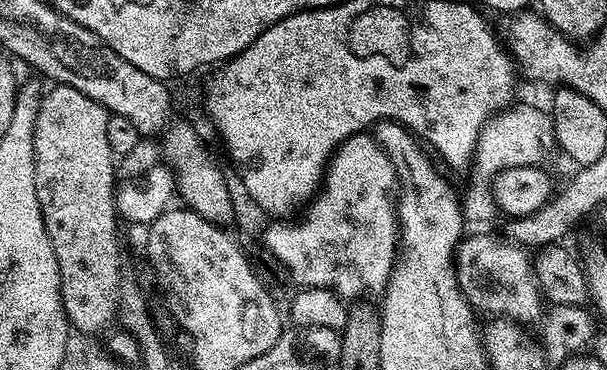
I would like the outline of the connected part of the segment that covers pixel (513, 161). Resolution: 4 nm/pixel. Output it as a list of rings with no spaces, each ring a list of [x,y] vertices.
[[[514,104],[486,120],[473,149],[473,187],[461,198],[461,212],[465,215],[466,223],[489,222],[493,217],[498,217],[491,183],[495,176],[499,176],[499,172],[507,168],[541,166],[549,149],[552,151],[554,146],[552,117],[537,106]]]

